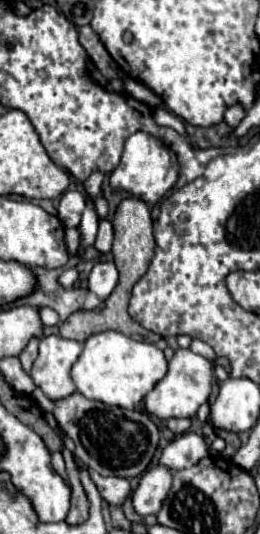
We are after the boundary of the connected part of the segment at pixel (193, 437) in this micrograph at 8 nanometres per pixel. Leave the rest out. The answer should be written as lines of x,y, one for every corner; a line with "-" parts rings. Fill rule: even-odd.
186,432
182,436
176,436
176,440
172,440
162,450
160,464
170,470
182,470
196,466
206,456
210,456
206,440
196,432

